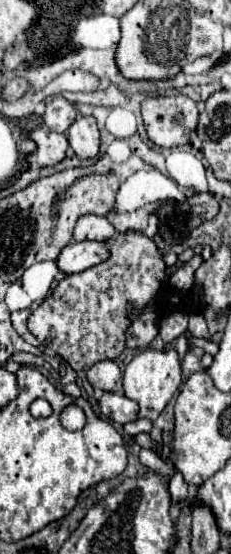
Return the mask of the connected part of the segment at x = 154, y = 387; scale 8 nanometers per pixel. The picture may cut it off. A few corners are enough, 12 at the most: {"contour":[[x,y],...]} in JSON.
{"contour":[[141,351],[123,371],[137,417],[155,421],[181,383],[175,351]]}

